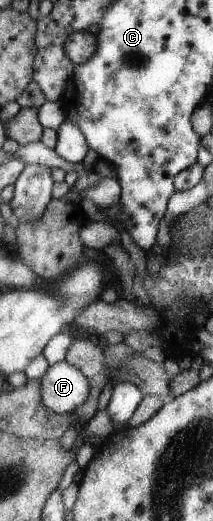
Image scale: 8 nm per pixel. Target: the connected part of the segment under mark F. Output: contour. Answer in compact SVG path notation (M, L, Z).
M64 359L50 365L39 381L40 400L56 414L71 414L90 394L88 379Z

